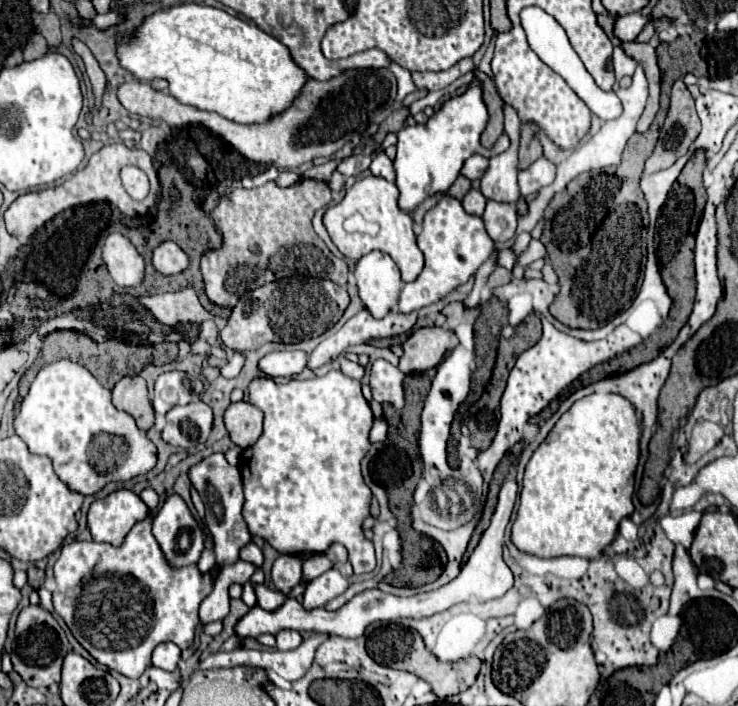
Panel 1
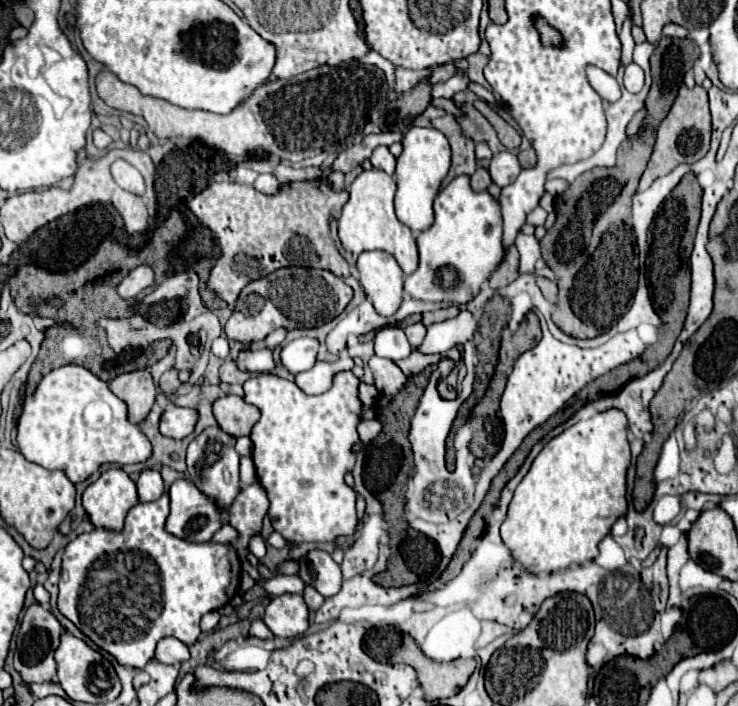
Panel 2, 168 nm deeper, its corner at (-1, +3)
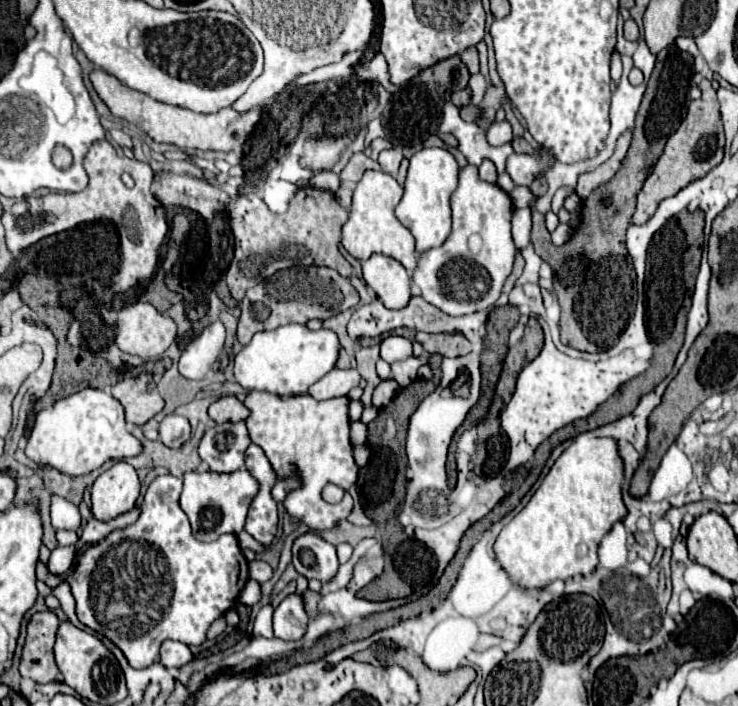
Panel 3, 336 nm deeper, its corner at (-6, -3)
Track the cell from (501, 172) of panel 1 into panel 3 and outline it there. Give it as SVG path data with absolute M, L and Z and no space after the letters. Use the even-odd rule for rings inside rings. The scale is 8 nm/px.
M536 149L536 155L514 153L506 161L506 173L516 185L530 185L532 179L544 173L554 163L554 157L548 151Z

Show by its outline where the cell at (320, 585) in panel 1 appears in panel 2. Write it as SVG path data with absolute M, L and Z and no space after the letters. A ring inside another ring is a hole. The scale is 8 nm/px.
M313 549L309 553L305 553L303 557L297 559L299 563L299 577L313 585L323 597L331 597L337 595L337 591L341 589L343 577L341 577L341 569L339 565L331 559L331 555L323 549Z

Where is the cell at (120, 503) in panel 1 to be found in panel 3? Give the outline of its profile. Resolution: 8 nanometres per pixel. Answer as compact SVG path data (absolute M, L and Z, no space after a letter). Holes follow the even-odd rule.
M114 463L92 485L92 515L100 521L114 519L136 505L140 481L132 465Z

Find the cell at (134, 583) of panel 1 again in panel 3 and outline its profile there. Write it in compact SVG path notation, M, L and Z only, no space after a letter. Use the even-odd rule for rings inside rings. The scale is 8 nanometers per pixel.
M172 475L156 477L144 495L138 521L112 531L96 545L88 545L78 555L74 573L68 577L70 591L76 599L78 619L94 633L110 639L134 669L146 669L156 663L160 645L166 639L182 641L186 645L202 645L212 621L236 605L238 595L248 581L248 561L238 547L236 535L226 533L212 543L194 539L190 521L178 505L180 491L182 479Z

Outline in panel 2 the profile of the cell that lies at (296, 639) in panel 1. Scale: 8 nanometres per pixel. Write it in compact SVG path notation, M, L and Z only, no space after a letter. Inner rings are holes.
M297 593L277 595L267 605L263 621L273 631L273 635L295 639L295 637L303 635L309 627L307 605L305 605L303 597Z

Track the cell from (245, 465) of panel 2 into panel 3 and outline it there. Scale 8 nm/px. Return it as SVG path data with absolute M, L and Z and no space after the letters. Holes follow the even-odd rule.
M238 469L230 475L218 475L210 471L190 471L184 475L184 489L180 495L180 507L188 515L194 537L198 541L214 541L224 533L240 533L244 529L248 507L258 495L258 481L248 469Z

